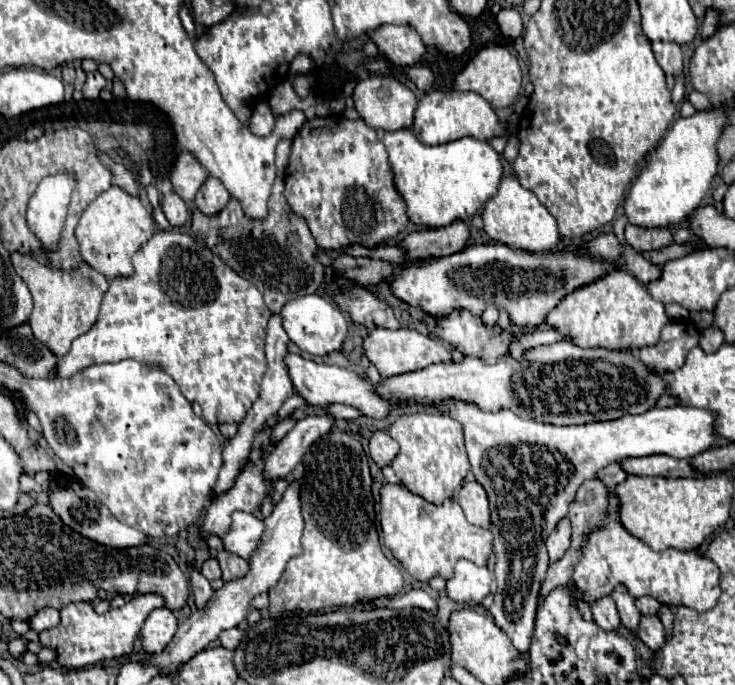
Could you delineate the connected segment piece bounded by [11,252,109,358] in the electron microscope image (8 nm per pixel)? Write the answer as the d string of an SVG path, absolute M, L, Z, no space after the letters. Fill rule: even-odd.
M19 252L11 254L11 262L33 296L33 314L29 318L29 326L33 328L35 338L43 342L55 356L65 356L71 348L71 342L77 336L89 332L89 328L93 328L93 324L97 322L99 308L109 288L109 282L105 280L105 276L101 276L87 264L79 264L75 270L69 272L51 270L35 262L31 256Z

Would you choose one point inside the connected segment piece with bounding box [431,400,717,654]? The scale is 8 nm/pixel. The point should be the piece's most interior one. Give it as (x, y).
(530, 470)

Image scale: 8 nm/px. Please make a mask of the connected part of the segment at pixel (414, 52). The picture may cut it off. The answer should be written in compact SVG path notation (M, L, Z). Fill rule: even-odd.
M379 26L377 30L371 30L367 36L375 42L379 54L397 66L413 66L425 54L425 44L411 26Z

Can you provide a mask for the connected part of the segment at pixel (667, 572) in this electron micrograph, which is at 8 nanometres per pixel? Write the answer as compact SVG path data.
M611 492L609 506L605 514L605 524L595 528L585 538L585 546L581 548L581 560L569 580L569 592L573 602L579 602L575 590L581 592L581 600L589 606L593 600L601 600L601 596L611 596L617 584L625 586L633 598L653 596L661 604L669 604L669 608L687 606L699 612L711 610L719 600L719 572L717 564L703 556L699 550L681 552L675 548L667 548L663 552L651 550L645 542L635 538L625 530L619 520L619 498Z

